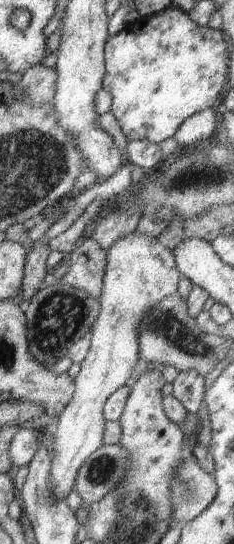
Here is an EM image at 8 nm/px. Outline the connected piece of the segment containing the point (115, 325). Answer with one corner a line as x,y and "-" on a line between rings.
135,232
117,240
106,253
107,267
103,276
101,288
100,314
95,319
91,328
90,347
85,360
81,364
81,371
74,379
75,393
73,399
64,408
61,415
57,416
59,422
52,428
52,458
49,468
49,487
57,501
65,501
74,488
76,477
81,466
87,461
93,452
103,445
105,433
105,418
103,408
107,398
113,395
120,387
123,387
134,372
137,362
140,360
139,340
137,340
137,326
141,324
141,318
149,314
163,298
173,296
178,291
178,283
183,278
175,263
175,256
171,250
164,248
156,238
149,234

